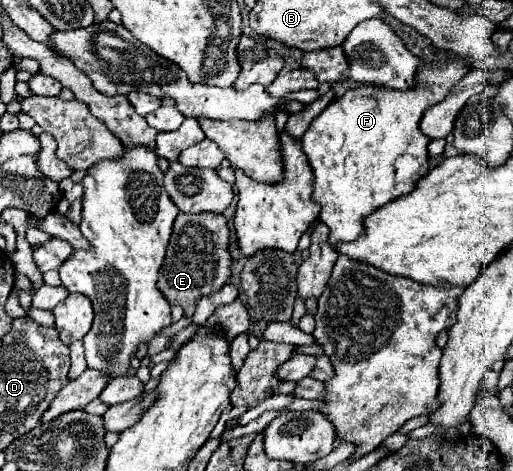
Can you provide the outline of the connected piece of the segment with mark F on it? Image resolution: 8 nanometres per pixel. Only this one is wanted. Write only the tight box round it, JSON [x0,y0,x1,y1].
[300,48,470,242]

